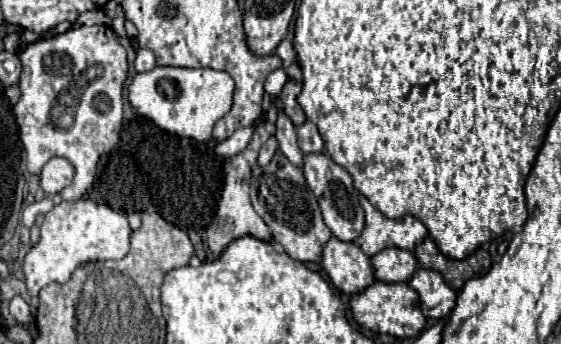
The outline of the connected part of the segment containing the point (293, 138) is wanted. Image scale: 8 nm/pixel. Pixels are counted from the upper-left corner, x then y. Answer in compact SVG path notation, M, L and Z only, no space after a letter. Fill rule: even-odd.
M279 113L279 119L277 119L277 131L275 131L275 137L279 141L279 151L293 163L297 165L299 169L303 169L303 153L297 145L297 131L293 127L293 123L289 121L289 117L285 113Z

